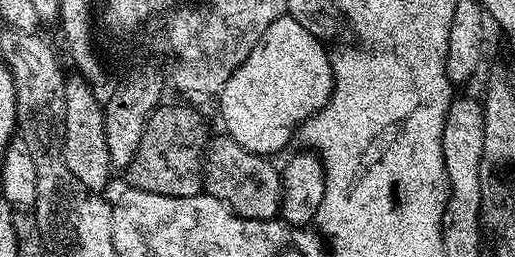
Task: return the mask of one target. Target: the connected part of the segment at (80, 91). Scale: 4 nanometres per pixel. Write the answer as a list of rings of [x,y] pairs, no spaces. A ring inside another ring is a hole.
[[[81,76],[65,79],[65,132],[61,144],[61,154],[65,158],[71,176],[90,192],[104,191],[109,182],[107,139],[104,135],[104,112],[102,103],[97,103],[98,95]]]

